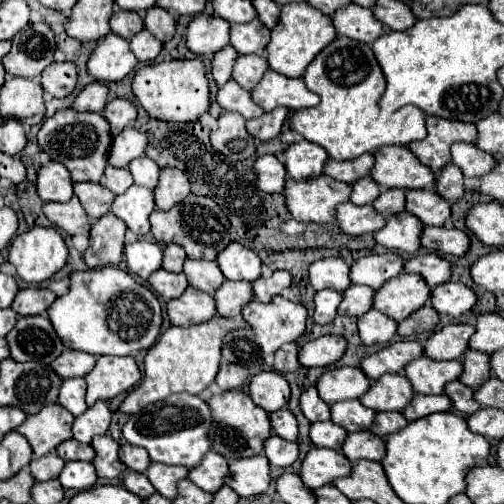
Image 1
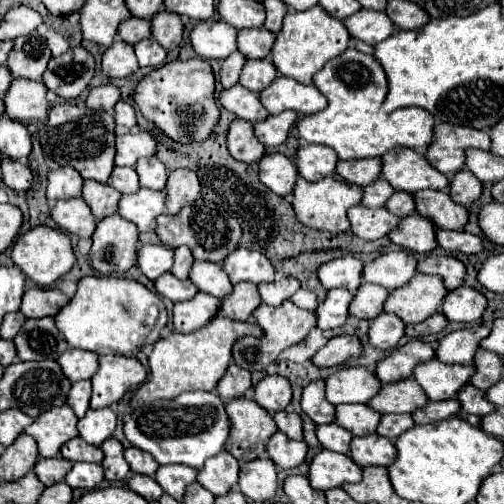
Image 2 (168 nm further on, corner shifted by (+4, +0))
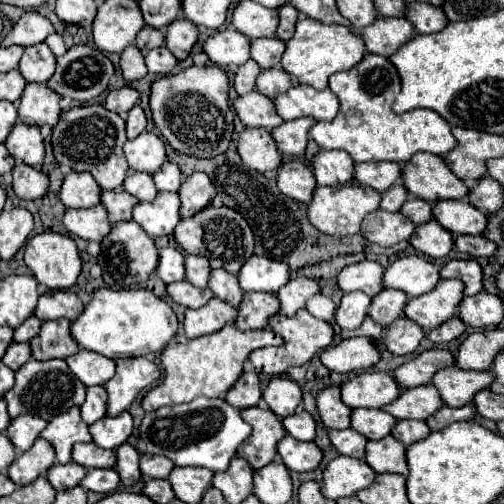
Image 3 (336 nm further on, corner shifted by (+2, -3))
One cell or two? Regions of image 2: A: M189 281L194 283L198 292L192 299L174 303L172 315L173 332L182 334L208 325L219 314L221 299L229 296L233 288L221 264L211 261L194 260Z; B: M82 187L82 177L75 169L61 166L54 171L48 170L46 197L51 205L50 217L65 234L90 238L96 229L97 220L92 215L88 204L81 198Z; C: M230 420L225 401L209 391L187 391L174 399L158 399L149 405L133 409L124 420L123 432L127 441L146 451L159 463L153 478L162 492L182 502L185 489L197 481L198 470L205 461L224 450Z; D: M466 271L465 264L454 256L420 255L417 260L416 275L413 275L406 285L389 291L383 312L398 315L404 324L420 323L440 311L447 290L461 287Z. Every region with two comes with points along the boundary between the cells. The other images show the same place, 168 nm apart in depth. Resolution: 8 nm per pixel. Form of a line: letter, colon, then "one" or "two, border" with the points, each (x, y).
A: two, border (198, 291), (208, 292), (220, 300)
B: two, border (80, 196), (73, 195), (69, 198), (58, 199), (51, 205)
C: two, border (159, 466), (168, 463), (181, 463), (197, 470)
D: two, border (417, 273), (436, 274), (447, 289)

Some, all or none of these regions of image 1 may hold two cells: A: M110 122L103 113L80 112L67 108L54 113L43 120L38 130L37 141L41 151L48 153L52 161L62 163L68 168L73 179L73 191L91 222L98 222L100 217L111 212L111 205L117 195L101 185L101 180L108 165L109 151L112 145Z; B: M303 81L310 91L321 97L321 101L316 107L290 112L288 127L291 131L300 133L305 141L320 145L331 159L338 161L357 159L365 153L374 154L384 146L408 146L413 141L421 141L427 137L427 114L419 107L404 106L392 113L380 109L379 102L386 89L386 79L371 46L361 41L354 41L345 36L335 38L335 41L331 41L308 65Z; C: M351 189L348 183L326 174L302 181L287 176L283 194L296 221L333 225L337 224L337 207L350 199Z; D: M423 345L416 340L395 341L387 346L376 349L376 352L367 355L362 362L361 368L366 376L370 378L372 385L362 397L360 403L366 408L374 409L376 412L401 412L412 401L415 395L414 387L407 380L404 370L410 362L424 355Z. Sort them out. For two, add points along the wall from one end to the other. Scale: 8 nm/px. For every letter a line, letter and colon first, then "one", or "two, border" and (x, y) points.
A: two, border (73, 182), (90, 180), (100, 183)
B: one
C: one
D: two, border (403, 373), (385, 372), (372, 382)

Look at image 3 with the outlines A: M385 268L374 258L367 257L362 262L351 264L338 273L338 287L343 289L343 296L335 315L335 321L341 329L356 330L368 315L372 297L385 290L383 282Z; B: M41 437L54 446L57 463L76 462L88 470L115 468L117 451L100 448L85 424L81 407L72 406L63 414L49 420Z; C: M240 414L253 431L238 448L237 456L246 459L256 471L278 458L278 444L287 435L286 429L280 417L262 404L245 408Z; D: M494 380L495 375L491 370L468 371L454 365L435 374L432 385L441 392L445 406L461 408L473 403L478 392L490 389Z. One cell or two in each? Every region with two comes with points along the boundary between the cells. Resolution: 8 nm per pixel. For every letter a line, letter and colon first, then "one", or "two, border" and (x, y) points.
A: two, border (343, 293), (360, 290), (371, 297)
B: two, border (92, 441), (78, 442), (71, 450), (71, 458), (73, 460)
C: one
D: one

